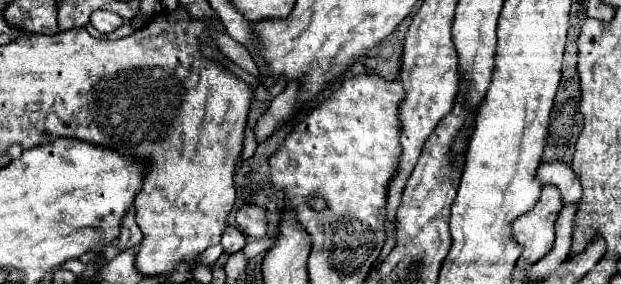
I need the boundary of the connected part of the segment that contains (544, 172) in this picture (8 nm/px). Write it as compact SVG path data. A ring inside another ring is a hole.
M551 160L551 162L543 162L537 170L537 176L541 180L541 184L553 184L561 190L563 202L571 204L571 202L579 202L581 200L581 184L579 184L579 176L573 172L571 166L567 166L561 160Z

